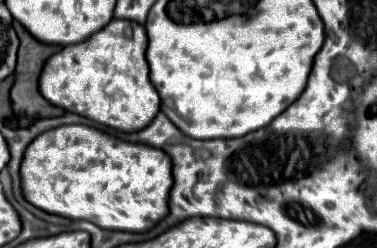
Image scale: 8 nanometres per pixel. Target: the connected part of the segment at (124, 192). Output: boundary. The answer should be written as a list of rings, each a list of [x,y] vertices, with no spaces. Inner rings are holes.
[[[83,124],[59,126],[37,136],[25,150],[21,164],[23,196],[37,208],[71,220],[87,220],[105,230],[147,232],[169,214],[169,192],[173,188],[171,158],[149,144],[131,144]]]

